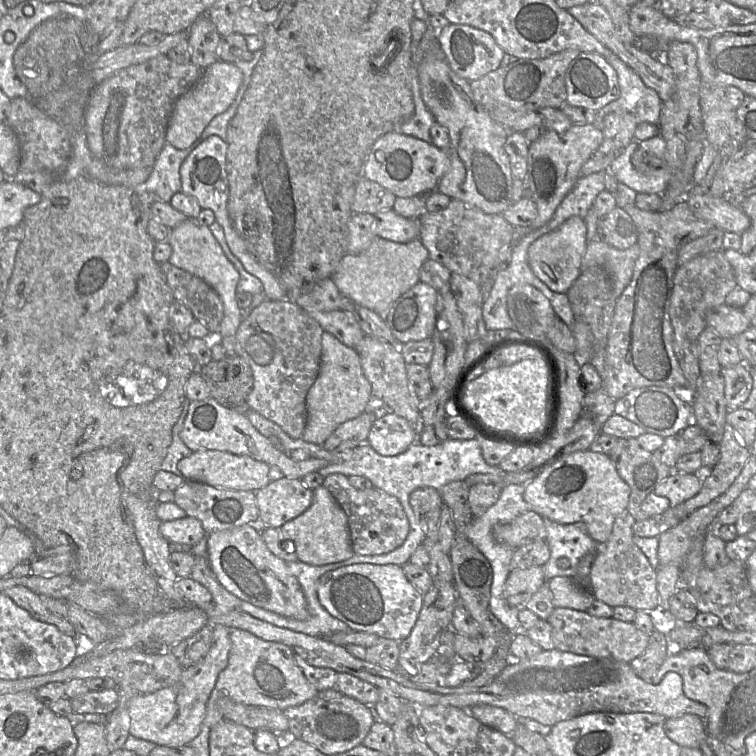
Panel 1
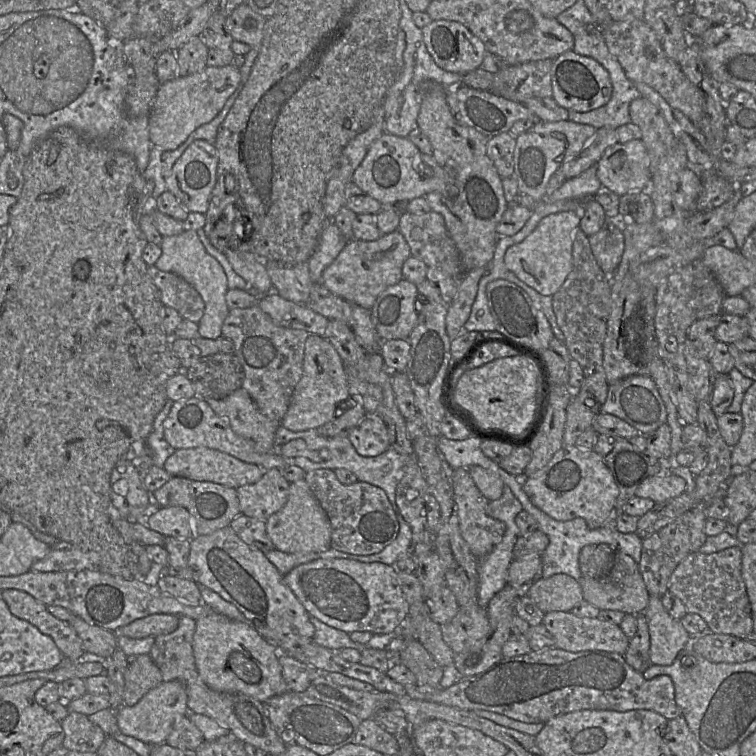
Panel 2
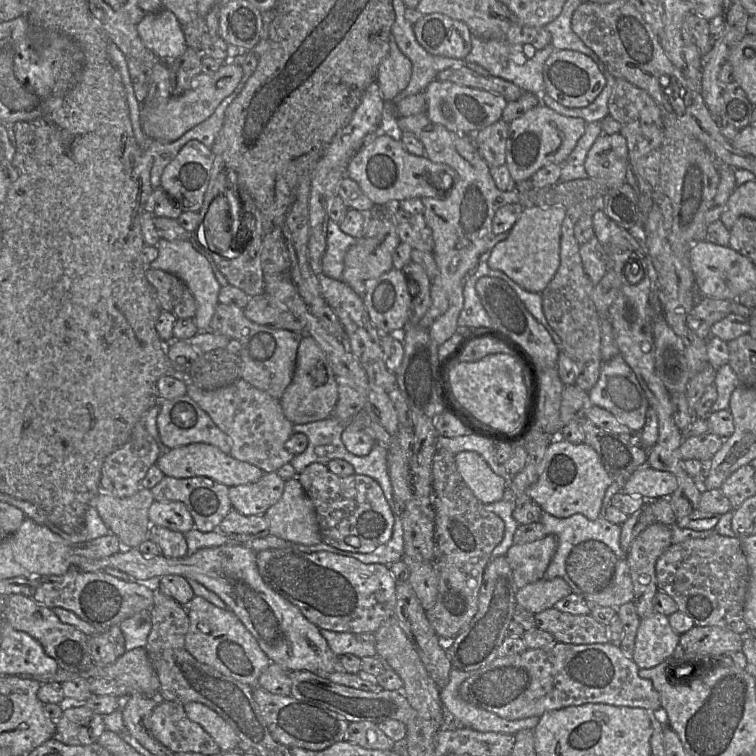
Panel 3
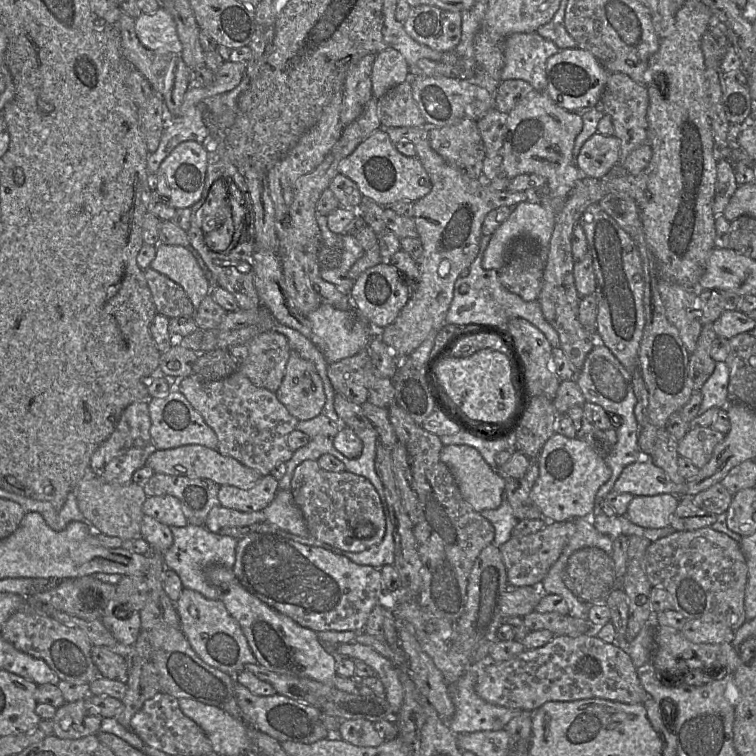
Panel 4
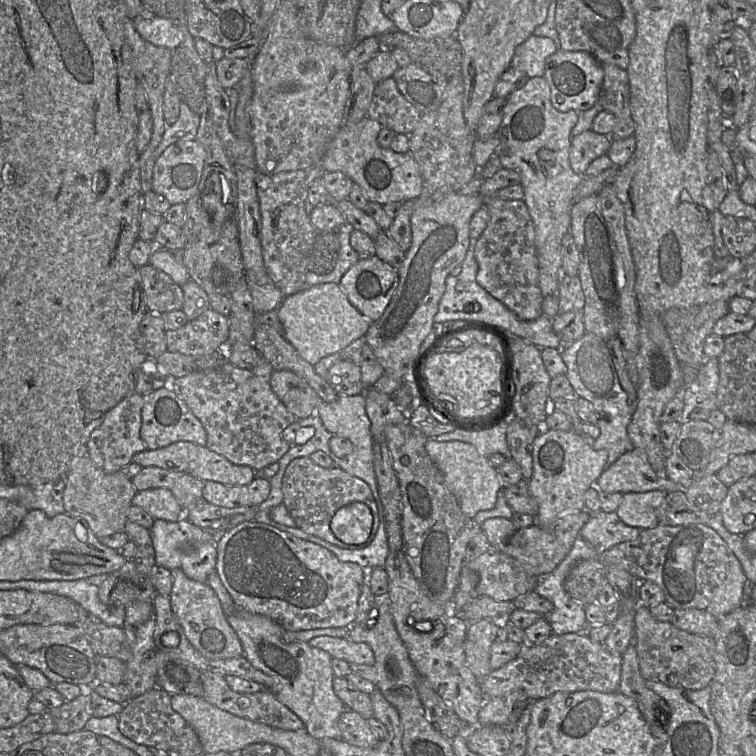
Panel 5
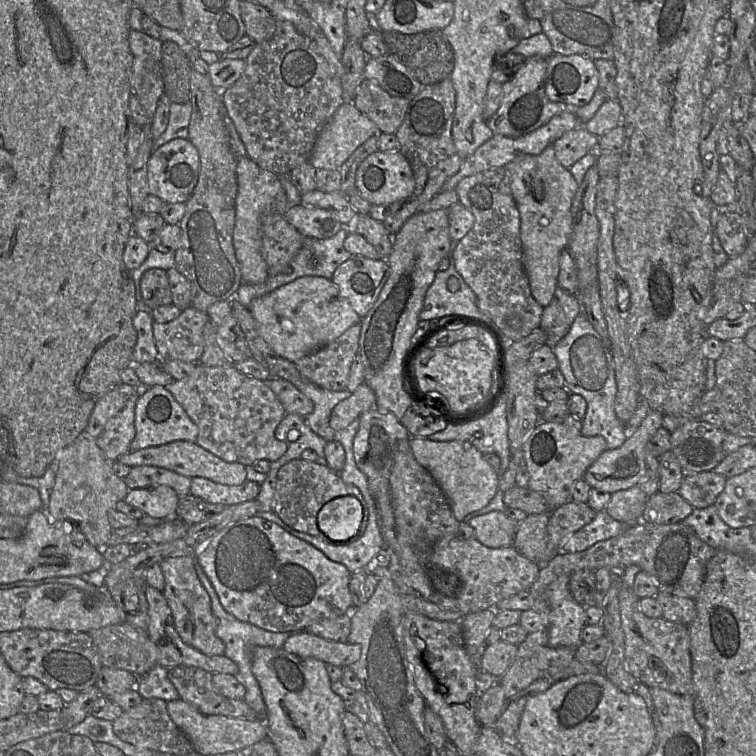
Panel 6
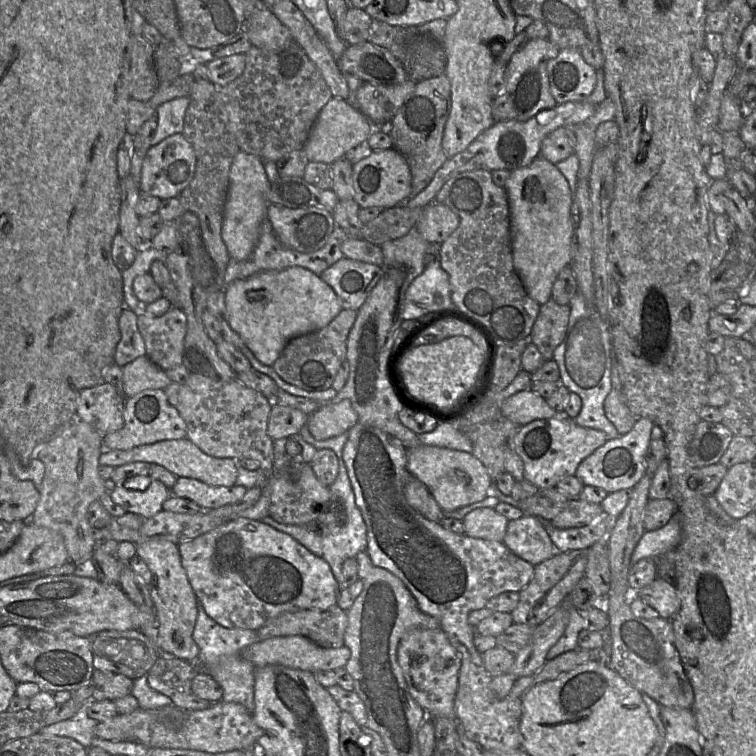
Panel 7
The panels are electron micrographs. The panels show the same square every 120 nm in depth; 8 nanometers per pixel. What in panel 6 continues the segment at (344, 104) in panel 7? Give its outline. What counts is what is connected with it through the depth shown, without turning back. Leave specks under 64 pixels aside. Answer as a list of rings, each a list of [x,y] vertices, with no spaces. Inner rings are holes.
[[[343,103],[319,132],[309,163],[316,169],[338,170],[365,141],[381,132],[377,126],[352,103]]]

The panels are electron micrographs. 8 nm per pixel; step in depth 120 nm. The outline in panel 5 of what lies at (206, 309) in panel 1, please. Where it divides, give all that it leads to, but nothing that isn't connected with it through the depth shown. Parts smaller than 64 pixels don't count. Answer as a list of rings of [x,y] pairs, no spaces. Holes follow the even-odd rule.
[[[147,264],[139,268],[139,275],[149,312],[163,314],[182,310],[182,288],[167,273]]]

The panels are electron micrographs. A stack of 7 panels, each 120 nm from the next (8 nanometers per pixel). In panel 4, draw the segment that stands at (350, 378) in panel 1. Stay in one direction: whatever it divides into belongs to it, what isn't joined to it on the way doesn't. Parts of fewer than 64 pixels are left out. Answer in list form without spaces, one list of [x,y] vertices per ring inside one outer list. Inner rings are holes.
[[[291,351],[283,381],[275,394],[288,412],[299,421],[310,420],[321,414],[326,400],[323,381],[314,364],[296,351]]]

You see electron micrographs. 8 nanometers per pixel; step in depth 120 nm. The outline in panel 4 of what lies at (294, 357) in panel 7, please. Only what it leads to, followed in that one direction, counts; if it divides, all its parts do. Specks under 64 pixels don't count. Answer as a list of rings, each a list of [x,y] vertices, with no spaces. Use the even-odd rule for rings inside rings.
[[[367,350],[328,364],[327,375],[335,393],[362,405],[368,400],[365,365],[370,360]]]

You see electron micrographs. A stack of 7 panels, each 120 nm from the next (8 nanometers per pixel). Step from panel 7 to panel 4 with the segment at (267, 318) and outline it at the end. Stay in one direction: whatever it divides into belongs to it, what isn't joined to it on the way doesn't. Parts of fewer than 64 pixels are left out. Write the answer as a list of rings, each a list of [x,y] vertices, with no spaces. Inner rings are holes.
[[[321,304],[315,311],[307,315],[312,325],[310,340],[322,352],[328,364],[351,357],[366,349],[374,337],[374,328],[356,309],[342,310],[329,304]]]

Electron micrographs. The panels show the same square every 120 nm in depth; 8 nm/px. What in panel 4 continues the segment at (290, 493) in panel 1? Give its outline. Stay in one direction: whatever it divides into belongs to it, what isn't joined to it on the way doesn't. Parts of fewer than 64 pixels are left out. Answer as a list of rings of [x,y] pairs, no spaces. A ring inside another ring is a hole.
[[[265,475],[245,488],[222,485],[218,491],[219,504],[242,512],[262,511],[277,494],[278,481],[272,475]]]

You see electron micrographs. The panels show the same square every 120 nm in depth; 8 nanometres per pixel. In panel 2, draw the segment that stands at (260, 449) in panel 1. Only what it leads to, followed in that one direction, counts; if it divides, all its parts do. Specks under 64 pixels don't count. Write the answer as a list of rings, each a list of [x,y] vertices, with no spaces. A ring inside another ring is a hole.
[[[198,397],[173,402],[171,411],[163,423],[163,433],[168,444],[176,450],[206,447],[227,453],[243,462],[255,464],[263,470],[280,470],[292,465],[291,458],[283,457],[279,453],[259,452],[252,440],[237,435],[227,419],[218,416],[204,399]]]

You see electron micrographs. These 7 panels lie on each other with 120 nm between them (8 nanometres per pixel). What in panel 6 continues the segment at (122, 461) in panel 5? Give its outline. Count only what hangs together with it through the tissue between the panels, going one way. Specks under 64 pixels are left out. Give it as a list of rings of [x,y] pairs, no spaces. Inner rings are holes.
[[[120,383],[96,402],[89,417],[85,432],[110,462],[116,462],[120,456],[131,451],[130,445],[136,434],[135,406],[139,397],[135,388]]]

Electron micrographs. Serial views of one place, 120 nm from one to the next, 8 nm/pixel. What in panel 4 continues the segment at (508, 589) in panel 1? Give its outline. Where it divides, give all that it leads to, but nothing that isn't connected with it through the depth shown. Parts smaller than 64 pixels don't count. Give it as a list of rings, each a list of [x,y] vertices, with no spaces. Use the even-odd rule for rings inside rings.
[[[567,520],[547,522],[544,528],[533,534],[512,536],[499,548],[506,567],[508,583],[514,587],[536,586],[540,588],[540,582],[558,560],[574,532],[573,520]]]

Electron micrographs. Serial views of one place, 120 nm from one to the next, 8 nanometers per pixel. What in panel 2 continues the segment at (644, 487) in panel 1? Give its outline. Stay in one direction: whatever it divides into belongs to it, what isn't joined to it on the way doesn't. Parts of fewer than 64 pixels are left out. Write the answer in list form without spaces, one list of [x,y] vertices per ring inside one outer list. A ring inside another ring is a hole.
[[[598,434],[593,450],[602,457],[619,491],[625,493],[627,501],[635,496],[637,488],[645,479],[658,475],[662,469],[659,459],[646,454],[631,444],[628,439],[618,435]]]

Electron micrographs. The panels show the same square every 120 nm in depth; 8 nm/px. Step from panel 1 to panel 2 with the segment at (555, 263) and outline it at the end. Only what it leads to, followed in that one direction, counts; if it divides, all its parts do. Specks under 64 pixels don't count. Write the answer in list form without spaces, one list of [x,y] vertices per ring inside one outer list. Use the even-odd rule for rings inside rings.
[[[574,210],[547,215],[528,237],[507,249],[506,267],[541,295],[553,296],[573,269],[573,242],[580,220],[580,214]]]

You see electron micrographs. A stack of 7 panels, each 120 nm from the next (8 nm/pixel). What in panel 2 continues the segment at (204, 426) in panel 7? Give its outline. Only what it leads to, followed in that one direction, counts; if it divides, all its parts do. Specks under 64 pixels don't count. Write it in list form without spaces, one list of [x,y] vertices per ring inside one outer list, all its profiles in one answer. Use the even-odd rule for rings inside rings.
[[[243,387],[223,399],[202,399],[218,416],[228,420],[237,435],[252,440],[259,452],[274,451],[275,434],[281,422],[263,415]]]

